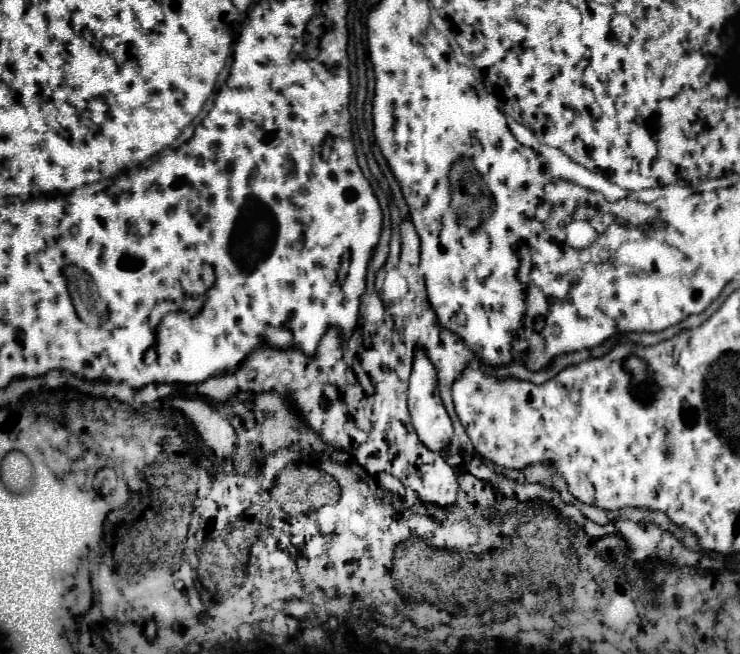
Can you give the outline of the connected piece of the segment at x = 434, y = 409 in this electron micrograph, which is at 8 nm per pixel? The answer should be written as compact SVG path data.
M416 351L414 355L414 367L412 367L412 375L410 375L410 385L408 385L408 409L412 415L412 425L420 437L420 441L430 449L430 451L442 451L450 445L452 439L452 421L440 401L440 393L438 393L438 379L436 379L436 369L430 363L430 359L422 353Z

